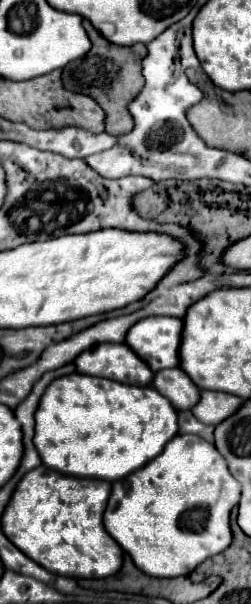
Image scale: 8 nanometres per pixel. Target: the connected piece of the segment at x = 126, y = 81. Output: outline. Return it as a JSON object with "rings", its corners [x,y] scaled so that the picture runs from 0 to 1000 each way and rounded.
{"rings":[[[335,33],[327,36],[359,66],[367,66],[367,83],[327,96],[279,103],[255,119],[247,119],[247,136],[271,149],[287,152],[319,152],[319,156],[351,156],[367,159],[406,182],[422,185],[422,219],[446,225],[486,225],[510,222],[534,212],[534,195],[510,182],[510,172],[558,156],[558,149],[574,146],[574,126],[566,126],[566,99],[582,93],[582,76],[574,73],[534,73],[534,76],[462,76],[446,70],[430,70],[406,56],[390,56],[390,50],[375,50],[375,43]]]}

